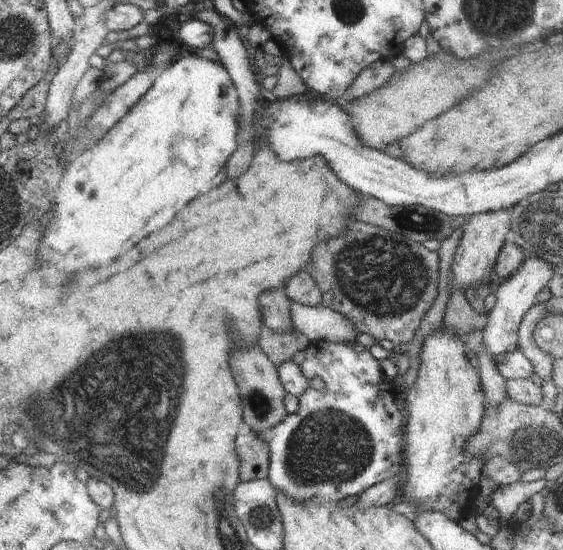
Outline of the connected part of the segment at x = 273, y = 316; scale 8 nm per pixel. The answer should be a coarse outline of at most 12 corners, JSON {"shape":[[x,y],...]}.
{"shape":[[285,288],[258,299],[263,327],[294,331]]}

